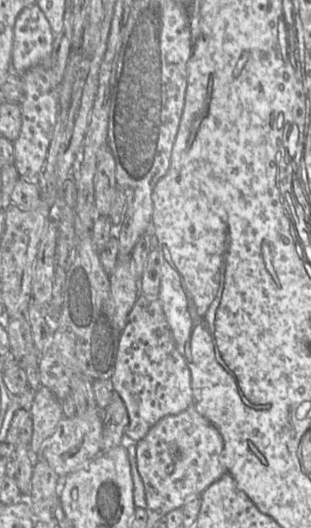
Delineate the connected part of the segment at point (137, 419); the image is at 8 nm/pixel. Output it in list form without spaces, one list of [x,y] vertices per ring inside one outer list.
[[[139,295],[121,332],[115,371],[109,381],[113,392],[123,400],[129,417],[125,436],[129,441],[138,442],[152,426],[168,415],[176,415],[194,405],[191,372],[179,353],[166,320],[162,305],[158,299],[148,299]]]

